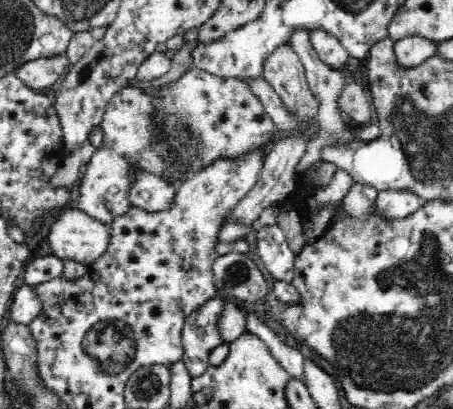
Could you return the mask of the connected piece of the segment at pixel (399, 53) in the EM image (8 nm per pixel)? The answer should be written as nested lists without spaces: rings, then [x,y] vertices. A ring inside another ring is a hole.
[[[420,36],[403,38],[394,43],[393,56],[398,68],[409,70],[419,66],[424,60],[435,56],[437,42]]]

